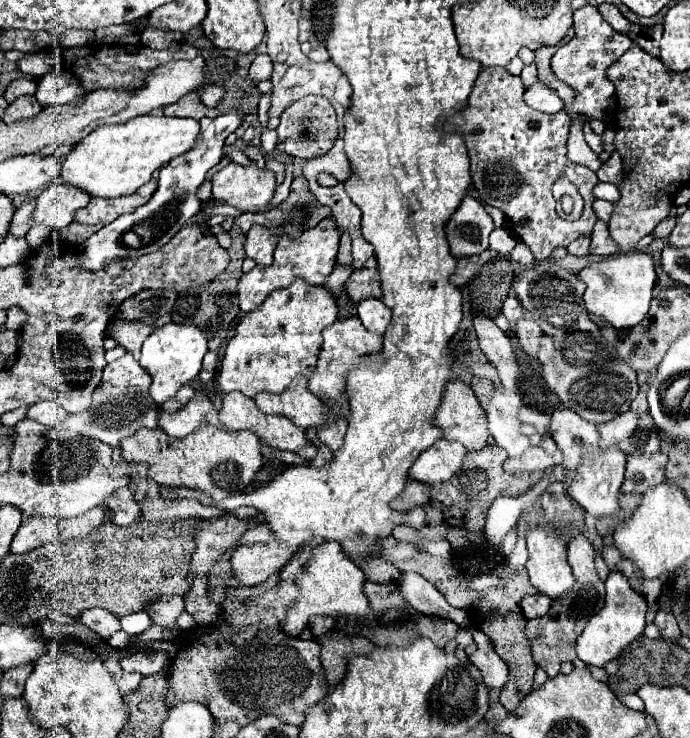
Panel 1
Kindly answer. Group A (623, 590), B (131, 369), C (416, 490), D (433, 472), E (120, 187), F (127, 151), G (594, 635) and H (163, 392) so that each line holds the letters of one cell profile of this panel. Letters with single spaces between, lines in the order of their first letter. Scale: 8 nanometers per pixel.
A G
B
C
D
E F
H

